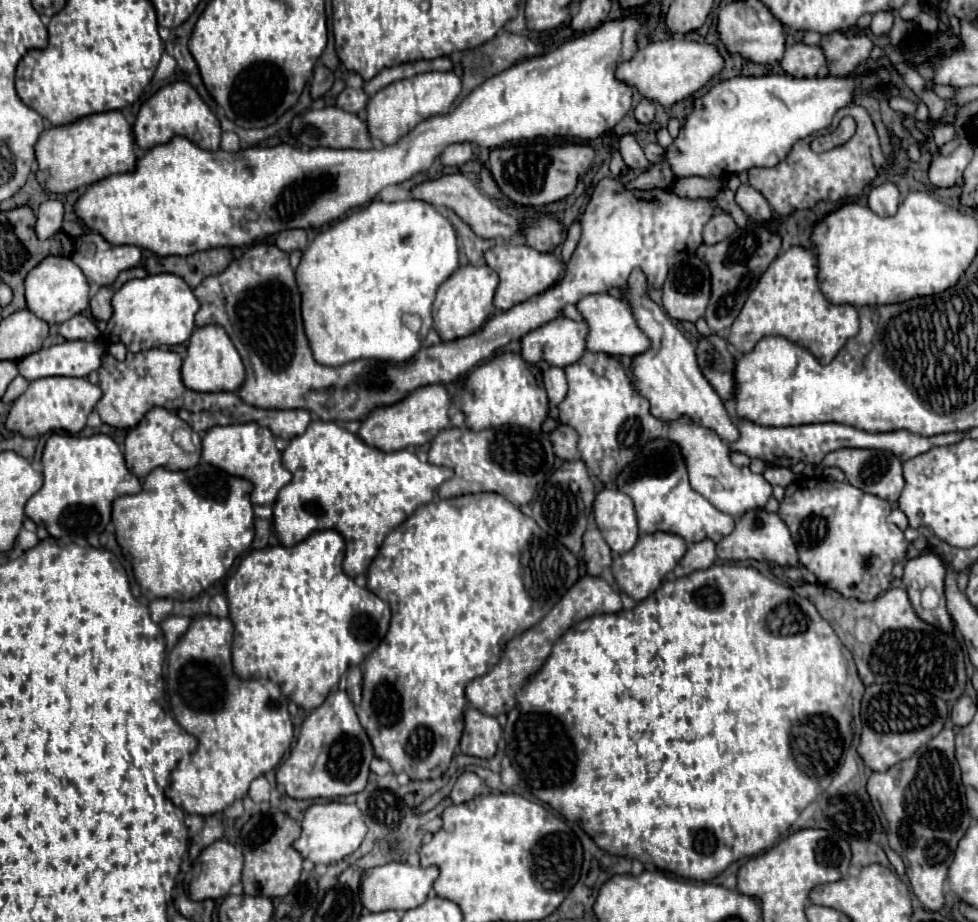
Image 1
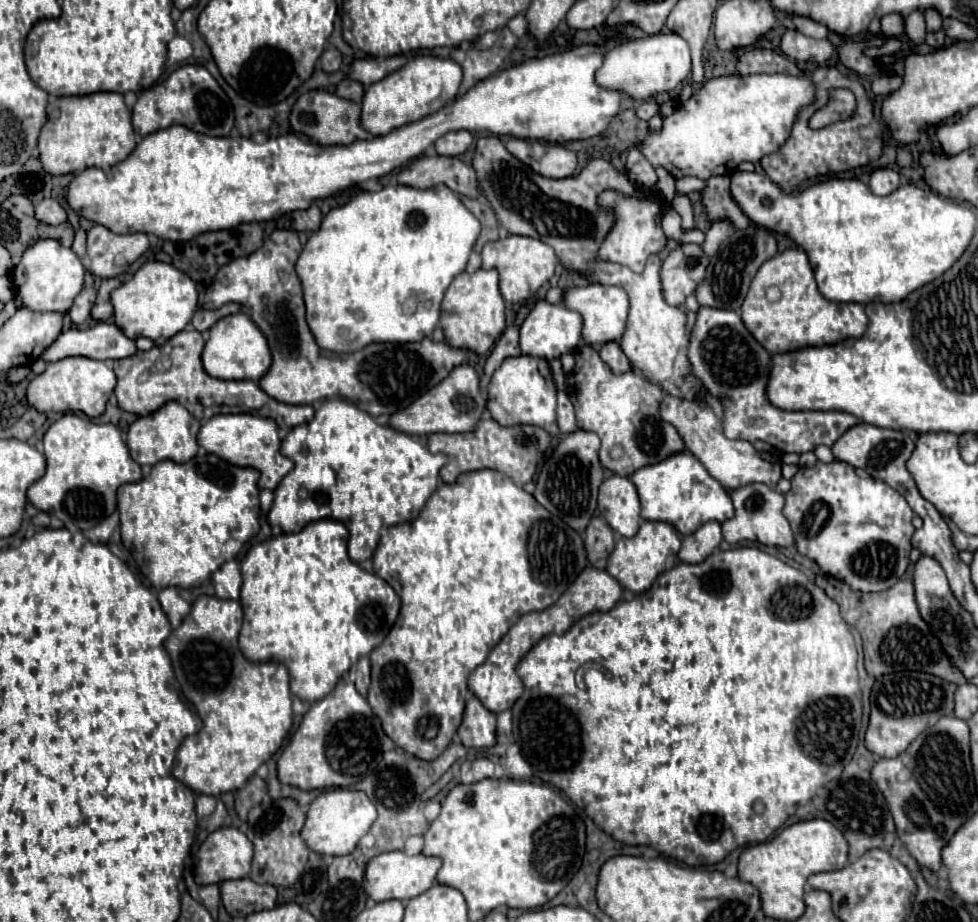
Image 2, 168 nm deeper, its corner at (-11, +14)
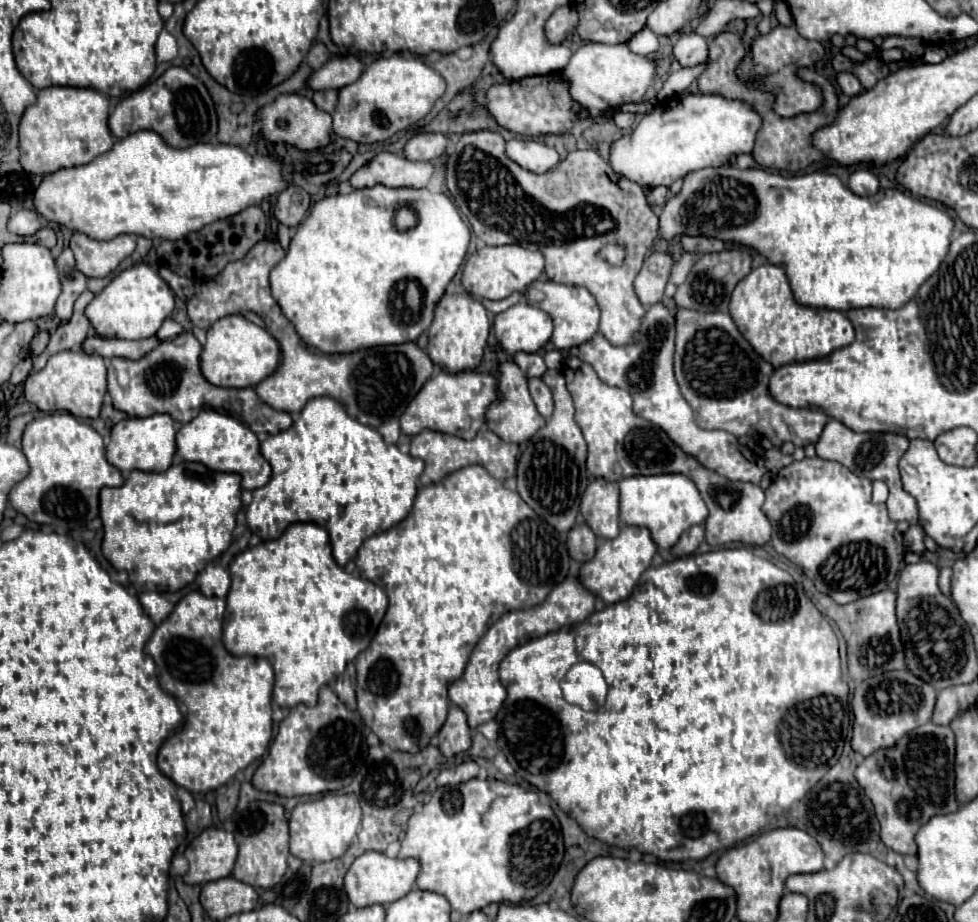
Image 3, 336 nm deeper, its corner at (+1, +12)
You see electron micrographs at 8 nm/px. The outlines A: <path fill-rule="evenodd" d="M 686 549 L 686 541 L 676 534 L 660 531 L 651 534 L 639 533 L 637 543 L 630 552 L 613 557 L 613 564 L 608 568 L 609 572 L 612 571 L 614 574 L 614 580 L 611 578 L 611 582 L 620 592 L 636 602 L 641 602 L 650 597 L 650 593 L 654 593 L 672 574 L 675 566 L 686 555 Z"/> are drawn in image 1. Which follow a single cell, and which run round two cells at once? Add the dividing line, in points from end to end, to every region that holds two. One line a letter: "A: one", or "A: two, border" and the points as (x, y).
A: one

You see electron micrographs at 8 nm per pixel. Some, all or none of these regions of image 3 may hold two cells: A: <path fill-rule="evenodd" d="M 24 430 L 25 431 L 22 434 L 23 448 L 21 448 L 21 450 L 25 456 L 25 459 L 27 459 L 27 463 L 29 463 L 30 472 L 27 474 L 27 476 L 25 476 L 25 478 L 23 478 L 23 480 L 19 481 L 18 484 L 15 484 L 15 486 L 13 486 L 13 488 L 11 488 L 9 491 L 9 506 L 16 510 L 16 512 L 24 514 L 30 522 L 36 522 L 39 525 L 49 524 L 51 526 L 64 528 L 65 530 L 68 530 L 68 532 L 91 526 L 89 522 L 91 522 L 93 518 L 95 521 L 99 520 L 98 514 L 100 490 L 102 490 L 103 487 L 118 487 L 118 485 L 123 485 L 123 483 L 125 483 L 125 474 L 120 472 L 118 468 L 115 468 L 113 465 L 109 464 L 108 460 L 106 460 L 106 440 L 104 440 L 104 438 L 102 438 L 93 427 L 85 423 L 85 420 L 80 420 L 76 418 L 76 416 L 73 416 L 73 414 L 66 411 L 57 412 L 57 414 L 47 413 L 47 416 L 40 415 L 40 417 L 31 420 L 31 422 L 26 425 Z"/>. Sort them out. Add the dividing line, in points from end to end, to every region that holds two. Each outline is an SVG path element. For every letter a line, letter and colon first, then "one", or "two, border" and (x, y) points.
A: one

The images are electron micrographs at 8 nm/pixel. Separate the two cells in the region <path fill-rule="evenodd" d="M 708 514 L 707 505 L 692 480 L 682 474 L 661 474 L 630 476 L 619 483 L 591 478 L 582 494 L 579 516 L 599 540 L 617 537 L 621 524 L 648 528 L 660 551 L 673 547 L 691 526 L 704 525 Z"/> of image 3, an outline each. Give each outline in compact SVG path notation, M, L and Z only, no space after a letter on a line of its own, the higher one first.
M682 474L630 476L618 483L620 490L619 519L622 525L649 529L651 539L660 550L669 550L691 526L704 525L709 511L697 486Z
M591 478L582 494L579 516L599 540L612 539L620 532L619 504L618 483Z

